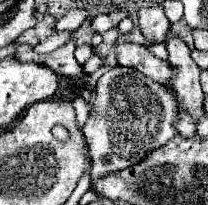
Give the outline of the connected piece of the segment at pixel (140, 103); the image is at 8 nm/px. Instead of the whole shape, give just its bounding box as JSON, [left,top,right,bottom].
[84,65,178,185]

